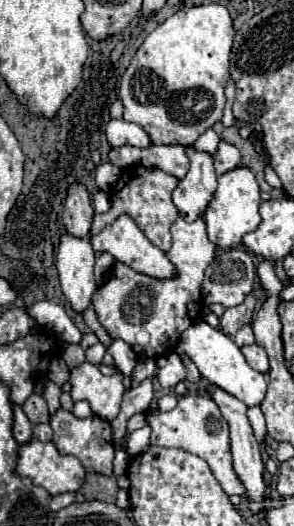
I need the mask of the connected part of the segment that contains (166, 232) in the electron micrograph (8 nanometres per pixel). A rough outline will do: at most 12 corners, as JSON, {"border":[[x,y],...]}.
{"border":[[142,165],[122,171],[112,209],[92,235],[128,213],[162,251],[172,247],[178,179]]}

